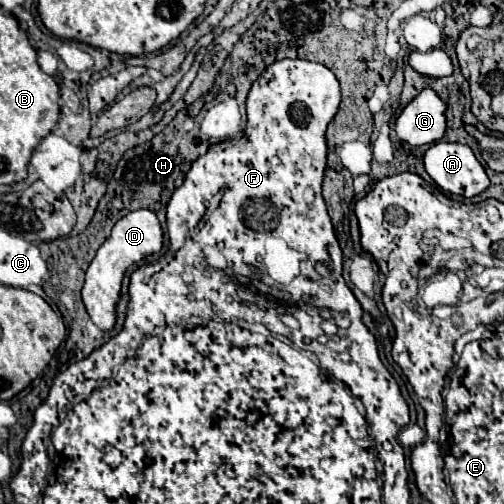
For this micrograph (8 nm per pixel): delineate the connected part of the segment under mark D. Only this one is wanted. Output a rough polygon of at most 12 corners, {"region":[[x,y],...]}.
{"region":[[151,210],[123,216],[83,286],[91,322],[115,324],[125,270],[163,246]]}

